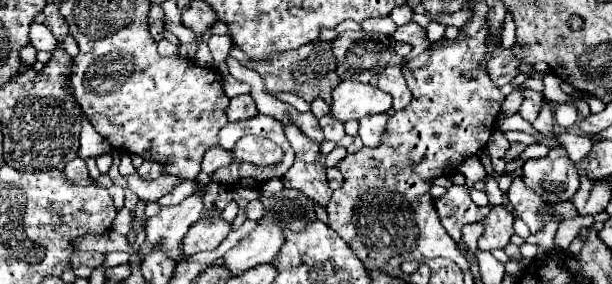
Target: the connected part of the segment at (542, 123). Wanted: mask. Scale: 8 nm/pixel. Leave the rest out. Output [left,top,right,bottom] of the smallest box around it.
[532,101,554,133]

